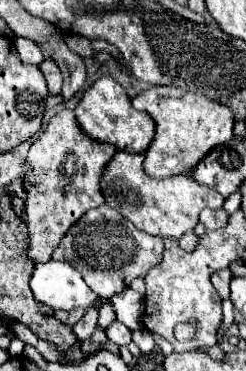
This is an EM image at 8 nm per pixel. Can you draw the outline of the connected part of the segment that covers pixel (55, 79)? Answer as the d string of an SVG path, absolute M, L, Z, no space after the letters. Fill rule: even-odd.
M45 59L45 61L39 65L39 69L41 69L41 73L45 75L45 81L47 81L49 93L51 93L51 95L61 93L63 79L61 79L61 69L55 65L55 61L53 61L53 59Z

